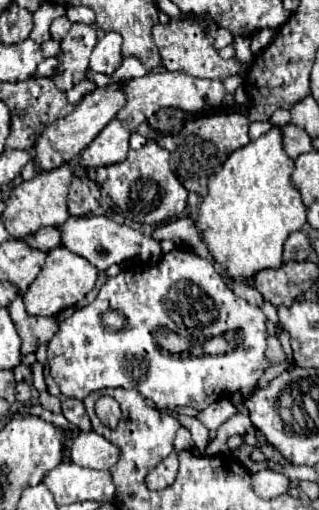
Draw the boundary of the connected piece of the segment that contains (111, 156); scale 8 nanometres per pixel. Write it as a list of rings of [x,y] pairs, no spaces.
[[[113,119],[81,153],[79,165],[95,169],[101,165],[125,161],[129,151],[129,137],[131,133],[123,127],[123,123],[119,119]]]

